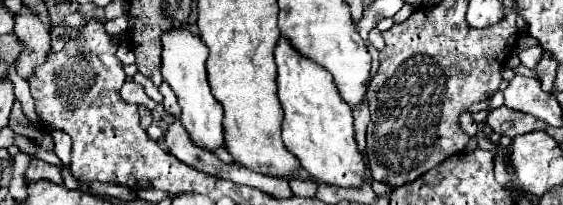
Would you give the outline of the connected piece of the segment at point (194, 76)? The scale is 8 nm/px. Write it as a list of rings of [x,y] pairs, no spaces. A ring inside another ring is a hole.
[[[171,27],[163,31],[161,35],[163,51],[161,51],[161,75],[171,85],[173,93],[177,95],[177,101],[181,105],[181,119],[183,127],[189,131],[191,139],[203,147],[203,149],[217,149],[223,147],[223,109],[219,107],[217,99],[211,95],[209,83],[207,83],[207,71],[205,61],[209,57],[207,45],[201,41],[201,37],[193,35],[185,27]]]

